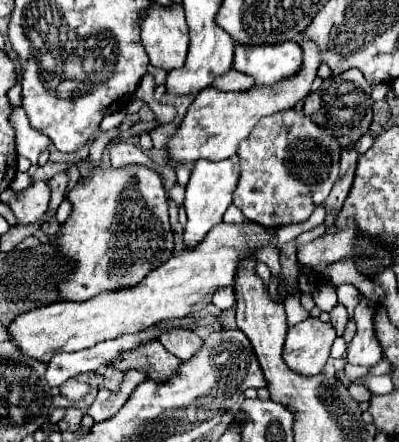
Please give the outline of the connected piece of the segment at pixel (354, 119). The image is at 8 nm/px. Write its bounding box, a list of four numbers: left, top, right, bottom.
[303,68,373,148]

